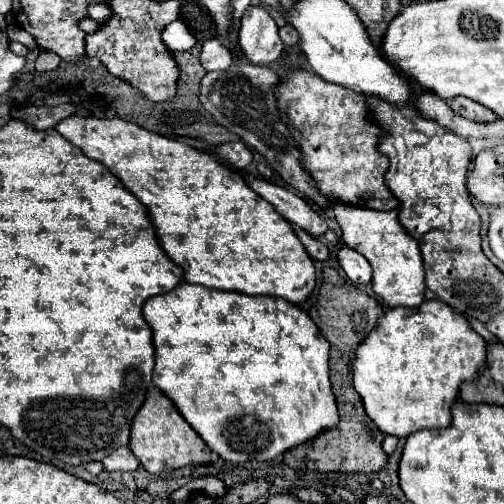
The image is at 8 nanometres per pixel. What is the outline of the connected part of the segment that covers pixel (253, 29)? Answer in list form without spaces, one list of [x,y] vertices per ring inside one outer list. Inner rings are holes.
[[[253,7],[243,13],[239,27],[239,47],[255,65],[269,65],[283,53],[279,27],[265,7]]]

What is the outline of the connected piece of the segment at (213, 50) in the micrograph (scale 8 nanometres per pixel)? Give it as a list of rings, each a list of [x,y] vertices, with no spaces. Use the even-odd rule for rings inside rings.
[[[209,39],[201,47],[199,61],[205,71],[225,71],[233,63],[233,57],[231,57],[231,51],[223,47],[219,39]]]

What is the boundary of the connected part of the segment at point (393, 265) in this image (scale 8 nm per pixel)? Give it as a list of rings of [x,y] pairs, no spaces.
[[[335,203],[335,219],[341,227],[341,239],[357,249],[373,267],[373,293],[387,307],[419,307],[425,293],[425,273],[419,241],[413,239],[403,225],[397,221],[397,211],[375,211],[375,209],[357,209],[343,203]]]

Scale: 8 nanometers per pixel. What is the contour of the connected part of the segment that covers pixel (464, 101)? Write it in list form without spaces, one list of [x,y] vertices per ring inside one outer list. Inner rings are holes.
[[[453,97],[453,99],[449,99],[447,103],[449,103],[449,107],[451,107],[455,113],[463,115],[465,119],[477,121],[477,123],[489,123],[489,121],[495,121],[495,119],[497,119],[497,115],[495,115],[491,109],[483,107],[481,103],[473,101],[473,99],[467,99],[467,97]]]

